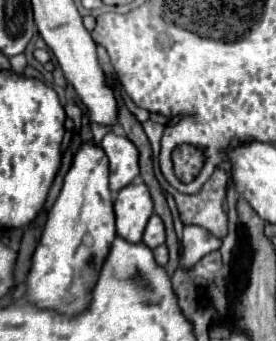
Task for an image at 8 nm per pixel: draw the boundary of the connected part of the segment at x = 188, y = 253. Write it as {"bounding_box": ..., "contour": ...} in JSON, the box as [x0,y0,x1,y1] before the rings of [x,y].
{"bounding_box":[179,225,221,269],"contour":[[[187,225],[185,231],[183,231],[181,243],[183,243],[183,255],[181,255],[181,263],[179,263],[179,265],[181,265],[181,269],[191,269],[191,267],[197,265],[197,261],[199,261],[203,255],[219,249],[221,239],[213,237],[213,235],[211,235],[207,229],[203,229],[203,227]]]}

